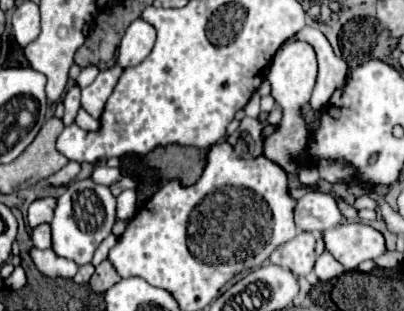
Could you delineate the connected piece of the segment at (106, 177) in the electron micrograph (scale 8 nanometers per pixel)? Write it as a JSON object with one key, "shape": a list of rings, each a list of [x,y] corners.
{"shape":[[[96,166],[94,170],[92,170],[92,180],[96,182],[96,184],[106,184],[106,186],[110,186],[110,184],[114,184],[114,182],[118,182],[122,176],[120,176],[120,170],[118,168],[108,168],[108,166]]]}

